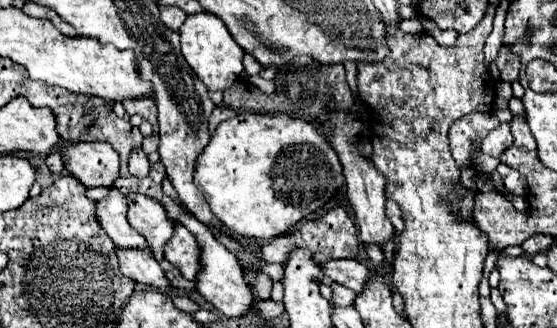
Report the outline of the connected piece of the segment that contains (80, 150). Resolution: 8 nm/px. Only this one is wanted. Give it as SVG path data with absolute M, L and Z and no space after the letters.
M78 142L60 148L66 170L84 186L112 186L118 178L118 154L108 142Z

